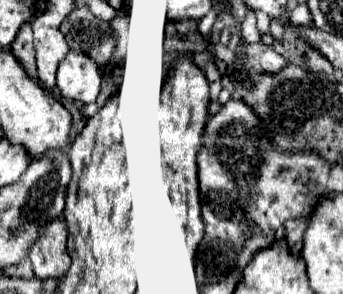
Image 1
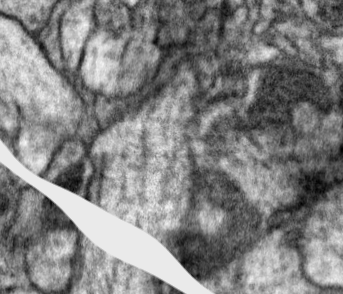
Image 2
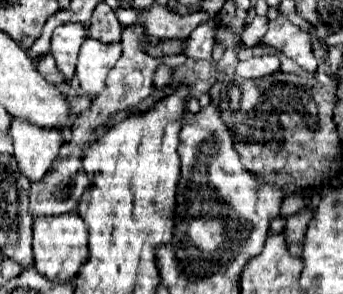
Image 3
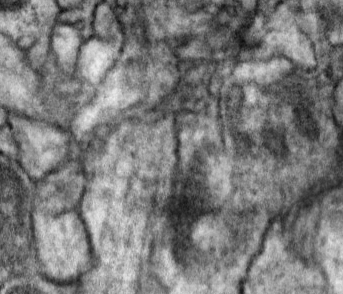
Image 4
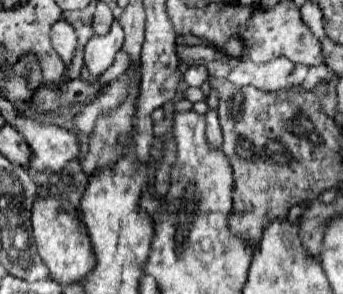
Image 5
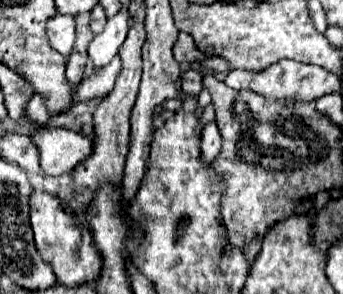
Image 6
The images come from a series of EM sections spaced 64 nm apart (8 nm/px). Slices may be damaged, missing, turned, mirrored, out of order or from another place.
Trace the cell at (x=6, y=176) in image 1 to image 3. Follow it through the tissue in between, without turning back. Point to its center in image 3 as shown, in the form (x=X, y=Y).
(x=35, y=148)

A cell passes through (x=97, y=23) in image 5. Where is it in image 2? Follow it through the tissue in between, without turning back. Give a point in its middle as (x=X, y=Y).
(x=111, y=13)

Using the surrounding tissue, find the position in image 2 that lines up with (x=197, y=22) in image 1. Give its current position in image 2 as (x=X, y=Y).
(x=189, y=10)

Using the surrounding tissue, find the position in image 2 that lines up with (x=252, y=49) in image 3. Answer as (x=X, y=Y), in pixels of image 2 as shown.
(x=258, y=39)

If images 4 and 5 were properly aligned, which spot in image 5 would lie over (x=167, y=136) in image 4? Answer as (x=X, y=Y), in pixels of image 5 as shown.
(x=167, y=136)

